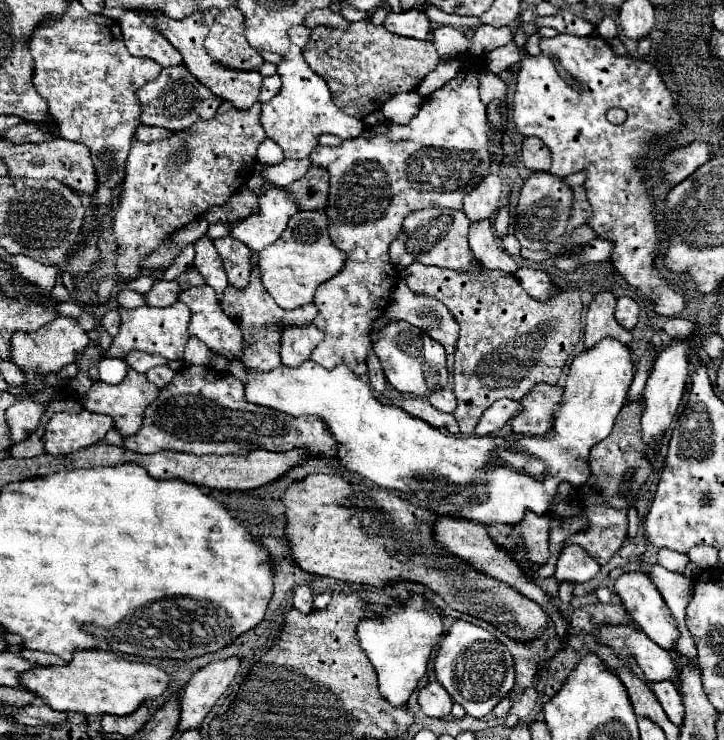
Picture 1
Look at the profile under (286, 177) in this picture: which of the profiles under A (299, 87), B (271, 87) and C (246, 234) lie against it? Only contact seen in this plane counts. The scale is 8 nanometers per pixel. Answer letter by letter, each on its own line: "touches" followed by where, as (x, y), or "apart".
A: touches (297, 158)
B: apart
C: touches (276, 184)

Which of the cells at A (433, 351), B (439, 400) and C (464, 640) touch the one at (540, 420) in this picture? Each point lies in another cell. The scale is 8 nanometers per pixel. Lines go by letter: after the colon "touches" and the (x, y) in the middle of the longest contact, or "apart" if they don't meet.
A: apart
B: apart
C: apart

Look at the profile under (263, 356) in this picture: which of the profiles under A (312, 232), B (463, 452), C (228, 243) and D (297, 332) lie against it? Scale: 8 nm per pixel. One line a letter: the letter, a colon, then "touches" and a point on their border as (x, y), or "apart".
A: touches (270, 294)
B: touches (264, 370)
C: touches (249, 278)
D: touches (280, 336)

